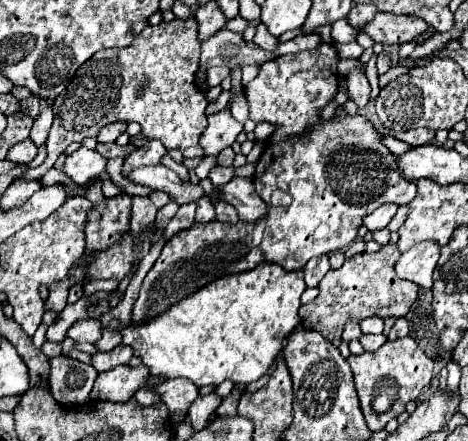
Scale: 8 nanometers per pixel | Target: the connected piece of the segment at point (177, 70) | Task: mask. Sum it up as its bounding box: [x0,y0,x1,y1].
[16,19,206,179]

